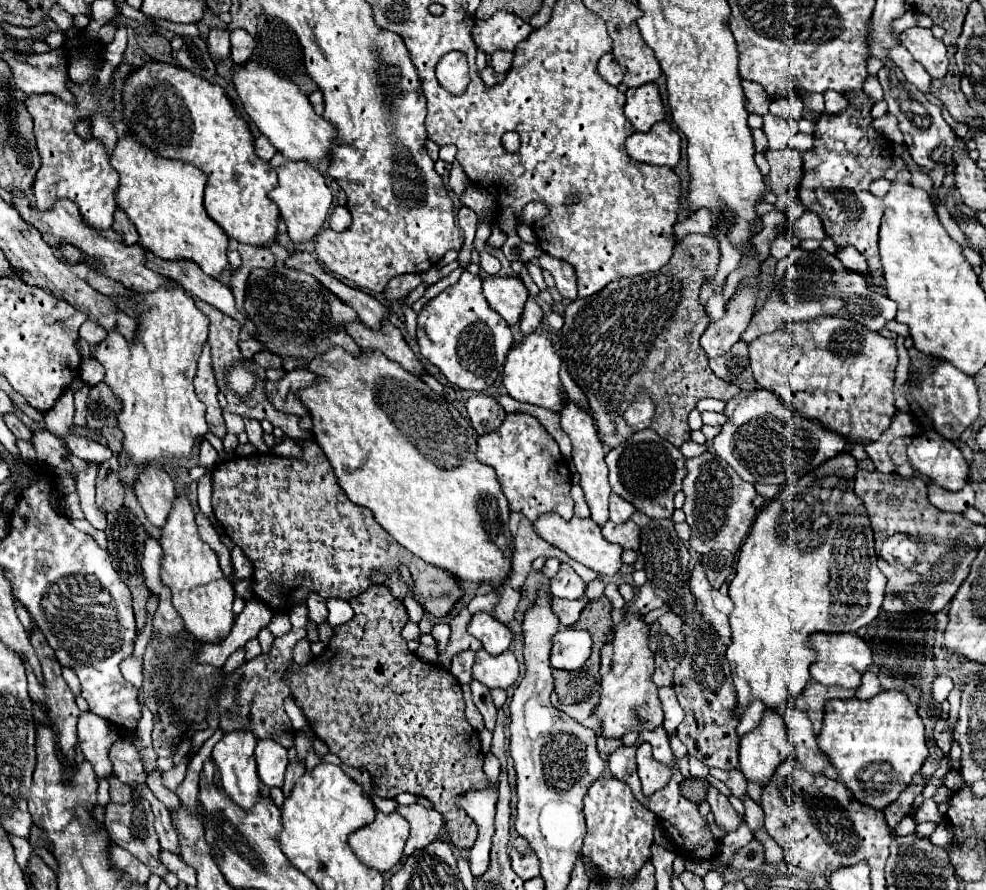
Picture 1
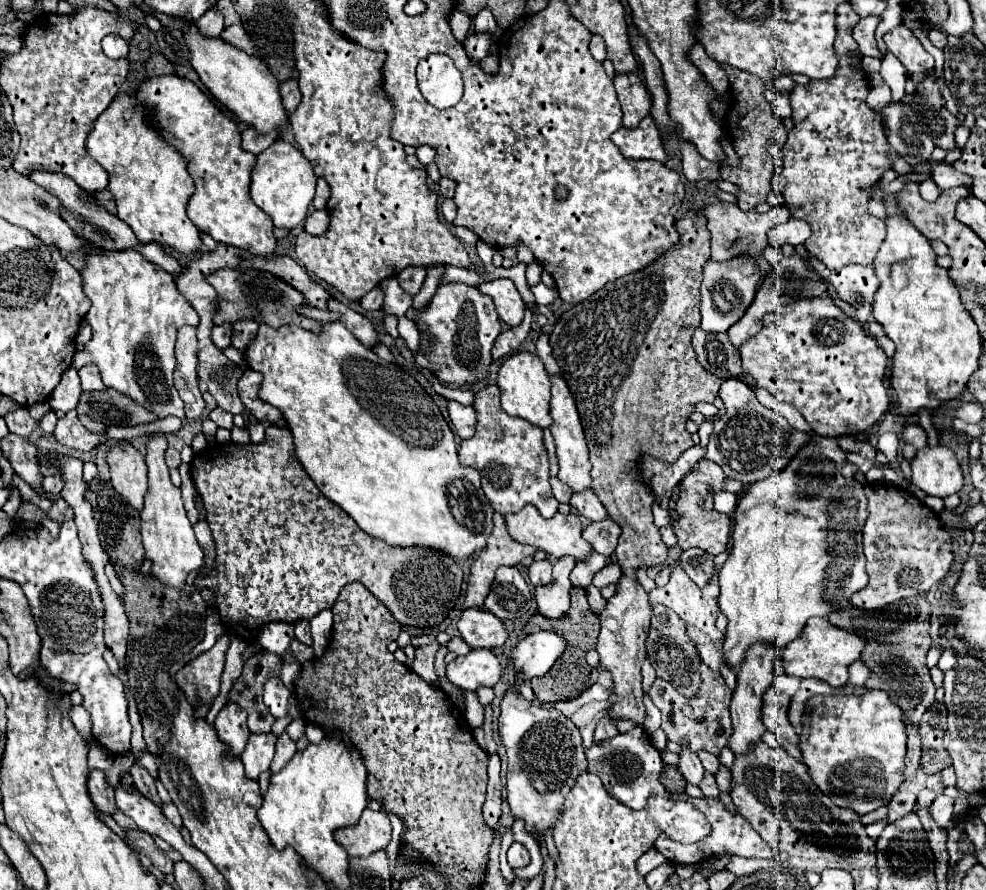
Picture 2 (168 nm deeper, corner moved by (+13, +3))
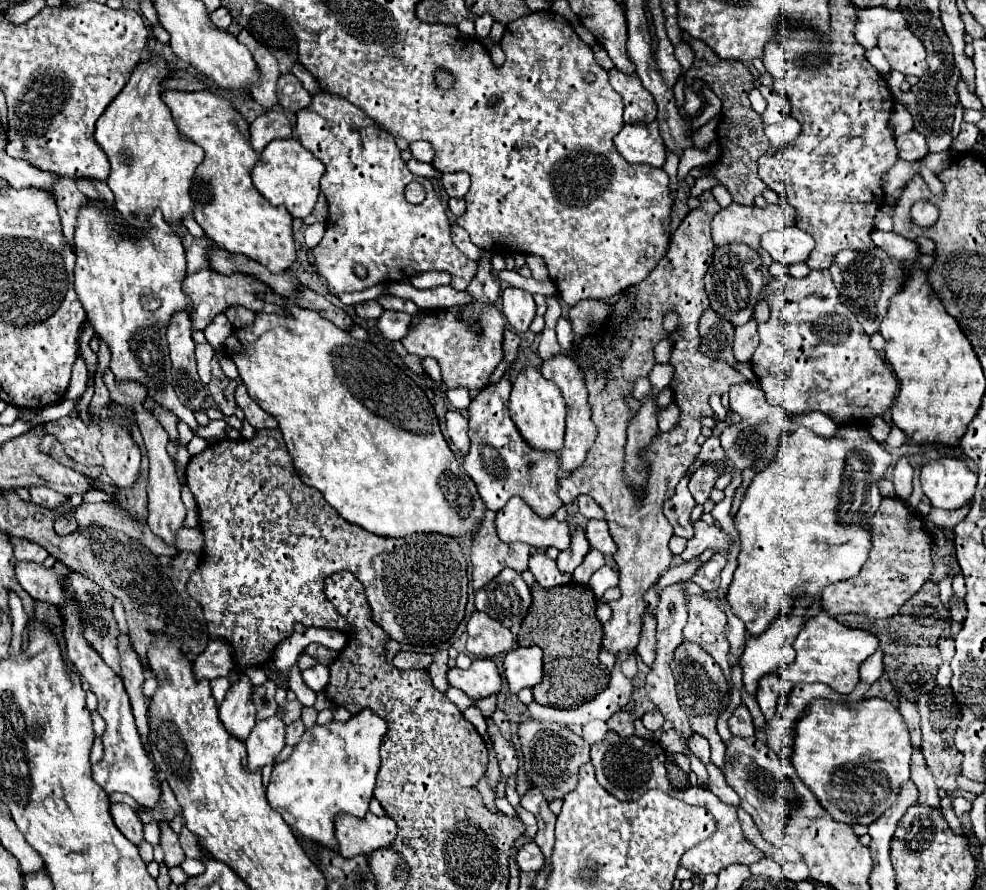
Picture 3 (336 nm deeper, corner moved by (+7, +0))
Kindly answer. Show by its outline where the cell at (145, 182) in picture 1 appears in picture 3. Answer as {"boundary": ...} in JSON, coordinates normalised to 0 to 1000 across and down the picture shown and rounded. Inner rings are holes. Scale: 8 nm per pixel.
{"boundary":[[[155,63],[142,70],[126,102],[122,102],[116,116],[110,118],[97,136],[97,161],[103,165],[114,185],[108,206],[118,221],[118,235],[128,251],[142,260],[152,257],[150,246],[158,235],[166,239],[166,248],[170,253],[185,251],[185,246],[197,237],[193,210],[197,192],[207,179],[205,165],[183,154],[172,122],[162,111],[162,91],[168,84],[170,73],[164,64]]]}

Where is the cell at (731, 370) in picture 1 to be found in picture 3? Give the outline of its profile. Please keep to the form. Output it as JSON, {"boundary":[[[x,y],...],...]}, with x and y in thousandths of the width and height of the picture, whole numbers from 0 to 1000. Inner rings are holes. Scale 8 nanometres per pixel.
{"boundary":[[[722,347],[714,349],[710,365],[710,392],[714,399],[718,399],[720,403],[728,403],[738,408],[740,412],[744,412],[748,406],[742,397],[742,381],[744,381],[744,365],[738,363],[736,358],[730,358],[730,354],[726,354]]]}

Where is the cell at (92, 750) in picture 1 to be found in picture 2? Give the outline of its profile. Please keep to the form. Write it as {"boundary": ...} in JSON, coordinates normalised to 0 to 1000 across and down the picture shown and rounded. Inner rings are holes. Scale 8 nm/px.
{"boundary":[[[93,865],[89,872],[89,888],[91,888],[91,897],[97,903],[97,908],[110,917],[114,917],[120,906],[116,899],[116,885],[108,881],[105,876],[105,867],[103,865]]]}

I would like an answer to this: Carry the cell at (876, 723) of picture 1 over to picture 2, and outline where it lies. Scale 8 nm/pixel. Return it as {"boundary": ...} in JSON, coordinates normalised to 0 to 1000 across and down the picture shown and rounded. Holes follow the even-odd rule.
{"boundary":[[[878,775],[874,782],[828,781],[817,789],[817,813],[811,825],[813,856],[819,861],[822,874],[830,888],[846,899],[852,908],[880,915],[899,906],[907,890],[917,879],[917,849],[919,849],[919,816],[915,813],[915,798],[903,787],[897,775]]]}

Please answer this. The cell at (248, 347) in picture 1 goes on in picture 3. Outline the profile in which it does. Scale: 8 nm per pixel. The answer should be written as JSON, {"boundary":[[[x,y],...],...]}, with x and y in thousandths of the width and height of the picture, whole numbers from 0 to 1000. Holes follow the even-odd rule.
{"boundary":[[[221,354],[219,361],[215,361],[215,367],[207,370],[207,376],[211,381],[211,385],[219,392],[219,394],[227,394],[227,385],[229,381],[235,376],[237,367],[233,365],[229,354]]]}

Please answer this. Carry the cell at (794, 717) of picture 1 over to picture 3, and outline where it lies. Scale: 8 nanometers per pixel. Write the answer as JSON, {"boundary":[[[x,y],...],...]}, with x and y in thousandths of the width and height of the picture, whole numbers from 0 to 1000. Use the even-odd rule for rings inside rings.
{"boundary":[[[791,756],[787,758],[777,758],[775,763],[771,763],[771,772],[767,779],[767,788],[777,806],[777,810],[785,808],[787,797],[789,797],[789,785],[801,779],[801,770],[797,763],[791,763]]]}

